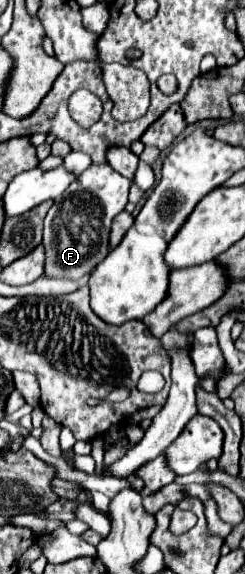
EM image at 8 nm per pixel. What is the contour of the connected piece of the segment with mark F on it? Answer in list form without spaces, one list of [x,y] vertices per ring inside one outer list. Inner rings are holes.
[[[103,162],[91,164],[59,198],[55,198],[47,212],[43,232],[43,246],[47,248],[45,274],[49,278],[81,278],[107,256],[111,220],[123,212],[129,186],[129,178]]]

